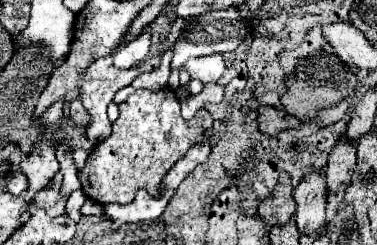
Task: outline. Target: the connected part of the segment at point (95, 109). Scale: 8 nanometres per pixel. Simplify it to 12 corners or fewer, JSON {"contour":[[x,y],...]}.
{"contour":[[112,55],[86,67],[78,89],[92,143],[109,137],[108,103],[140,73]]}

